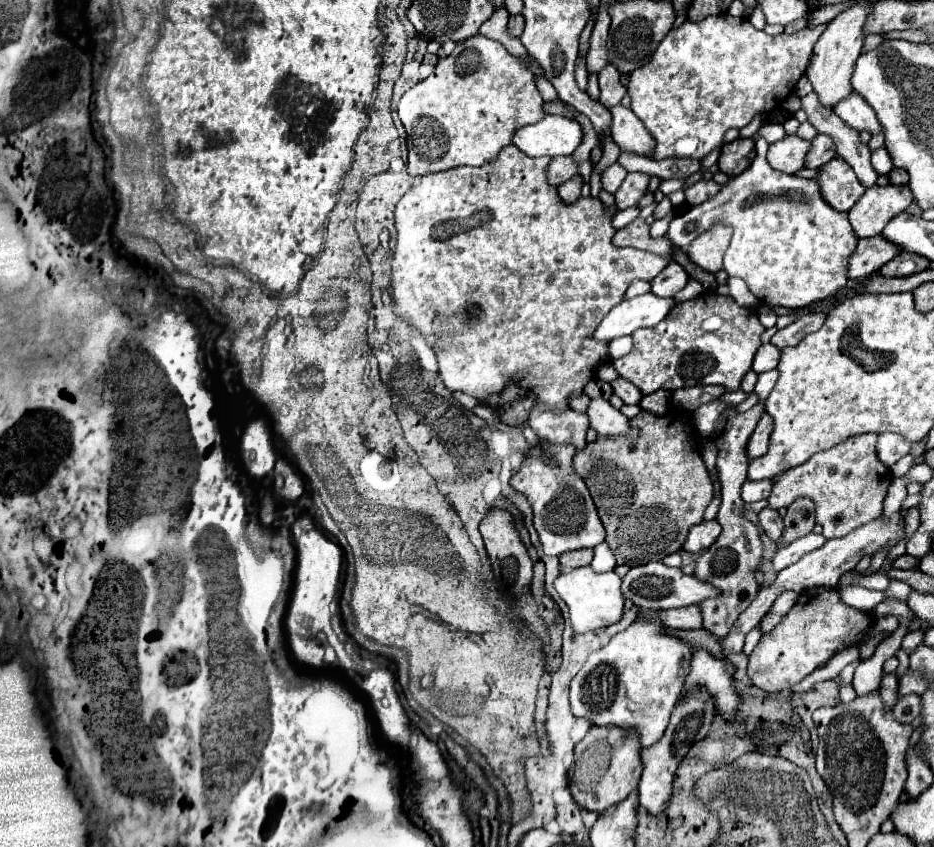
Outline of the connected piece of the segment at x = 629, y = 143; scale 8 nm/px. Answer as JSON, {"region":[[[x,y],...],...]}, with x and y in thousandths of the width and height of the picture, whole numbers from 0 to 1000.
{"region":[[[663,123],[652,128],[652,132],[656,137],[654,161],[665,177],[676,177],[682,182],[691,182],[693,177],[699,177],[701,165],[697,163],[697,158],[693,158],[684,139],[673,128]]]}

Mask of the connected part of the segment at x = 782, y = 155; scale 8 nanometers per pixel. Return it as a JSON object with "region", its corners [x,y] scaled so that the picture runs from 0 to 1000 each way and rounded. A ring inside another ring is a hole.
{"region":[[[843,161],[830,170],[823,172],[821,177],[821,191],[840,205],[851,205],[858,201],[862,194],[862,182],[866,179],[868,168],[858,165],[855,161]]]}

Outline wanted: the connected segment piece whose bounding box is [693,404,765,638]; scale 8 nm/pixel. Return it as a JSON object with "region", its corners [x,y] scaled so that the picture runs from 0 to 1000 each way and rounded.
{"region":[[[808,477],[798,489],[789,489],[787,482],[783,482],[770,494],[766,510],[763,510],[763,522],[770,529],[768,555],[770,555],[770,567],[772,567],[772,597],[770,597],[766,614],[772,619],[772,630],[746,659],[742,680],[753,687],[759,687],[768,697],[772,697],[770,706],[757,706],[757,708],[748,711],[748,720],[753,725],[753,741],[770,753],[776,753],[781,749],[785,734],[806,711],[806,706],[813,699],[813,689],[808,685],[808,673],[813,673],[813,664],[817,659],[817,642],[815,642],[810,621],[796,609],[793,574],[800,567],[800,550],[802,550],[802,541],[798,536],[800,519],[802,519],[804,510],[808,508],[813,494],[817,491],[817,484],[819,484],[817,477]]]}

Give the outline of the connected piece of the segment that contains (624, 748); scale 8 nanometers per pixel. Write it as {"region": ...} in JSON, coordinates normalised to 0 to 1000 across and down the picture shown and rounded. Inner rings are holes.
{"region":[[[637,857],[616,881],[616,897],[613,897],[613,904],[609,907],[609,919],[616,919],[616,923],[611,923],[609,933],[613,945],[622,954],[643,961],[646,956],[669,945],[673,935],[682,930],[688,902],[684,893],[684,876],[680,871],[682,871],[680,864],[671,864],[661,857],[648,857],[648,860]],[[650,878],[654,885],[652,904],[650,904]]]}

